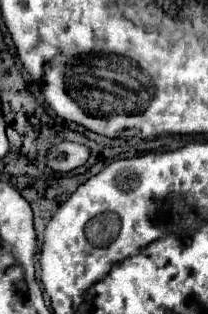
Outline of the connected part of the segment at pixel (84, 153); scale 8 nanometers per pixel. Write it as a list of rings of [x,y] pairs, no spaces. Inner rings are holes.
[[[62,142],[58,146],[54,146],[48,152],[46,164],[52,170],[60,170],[60,172],[70,172],[82,164],[86,164],[90,156],[90,150],[84,144],[74,144],[74,142]]]

